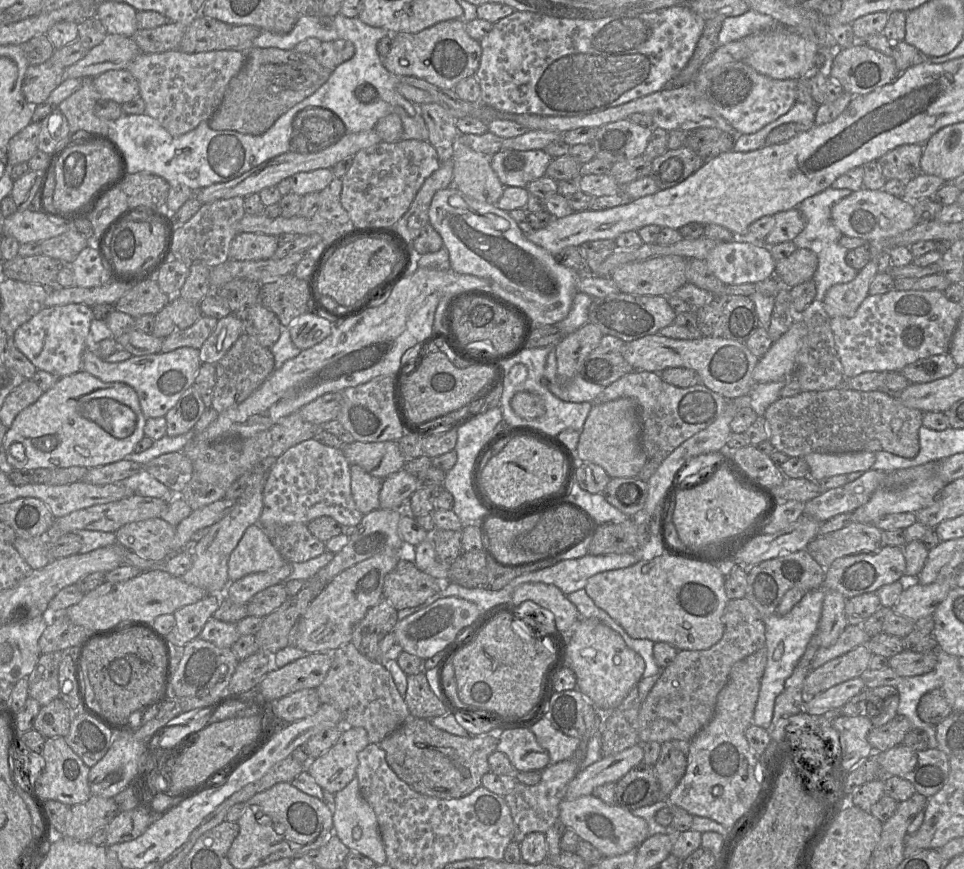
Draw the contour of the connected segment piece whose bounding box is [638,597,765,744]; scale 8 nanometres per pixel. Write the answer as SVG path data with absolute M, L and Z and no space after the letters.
M745 598L741 599L733 599L728 600L723 614L722 614L722 622L723 622L723 635L721 639L712 647L710 647L707 650L687 650L687 651L678 651L676 658L674 661L666 668L661 668L661 675L654 685L654 687L649 692L648 696L642 703L639 714L638 714L638 734L639 734L639 743L647 743L647 742L658 742L658 743L664 743L671 740L684 740L684 741L690 741L693 739L700 730L702 730L714 717L715 714L715 708L717 703L717 697L720 691L724 688L724 686L727 684L730 671L733 667L733 665L748 657L749 655L755 653L759 649L765 647L765 626L763 623L763 619L759 612L756 610L756 608Z

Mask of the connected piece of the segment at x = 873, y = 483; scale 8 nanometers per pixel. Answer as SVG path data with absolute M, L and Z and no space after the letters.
M870 469L845 485L822 492L804 503L803 515L823 523L839 514L852 513L868 502L885 477L884 471Z

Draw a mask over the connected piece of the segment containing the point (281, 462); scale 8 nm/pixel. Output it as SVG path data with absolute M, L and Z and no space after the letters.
M314 438L290 447L272 465L263 489L263 509L258 524L263 526L302 523L329 516L346 527L356 527L363 514L357 509L351 492L350 464L343 452L319 443Z

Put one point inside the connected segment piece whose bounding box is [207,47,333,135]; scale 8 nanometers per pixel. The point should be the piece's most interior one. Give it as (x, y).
(271, 81)

